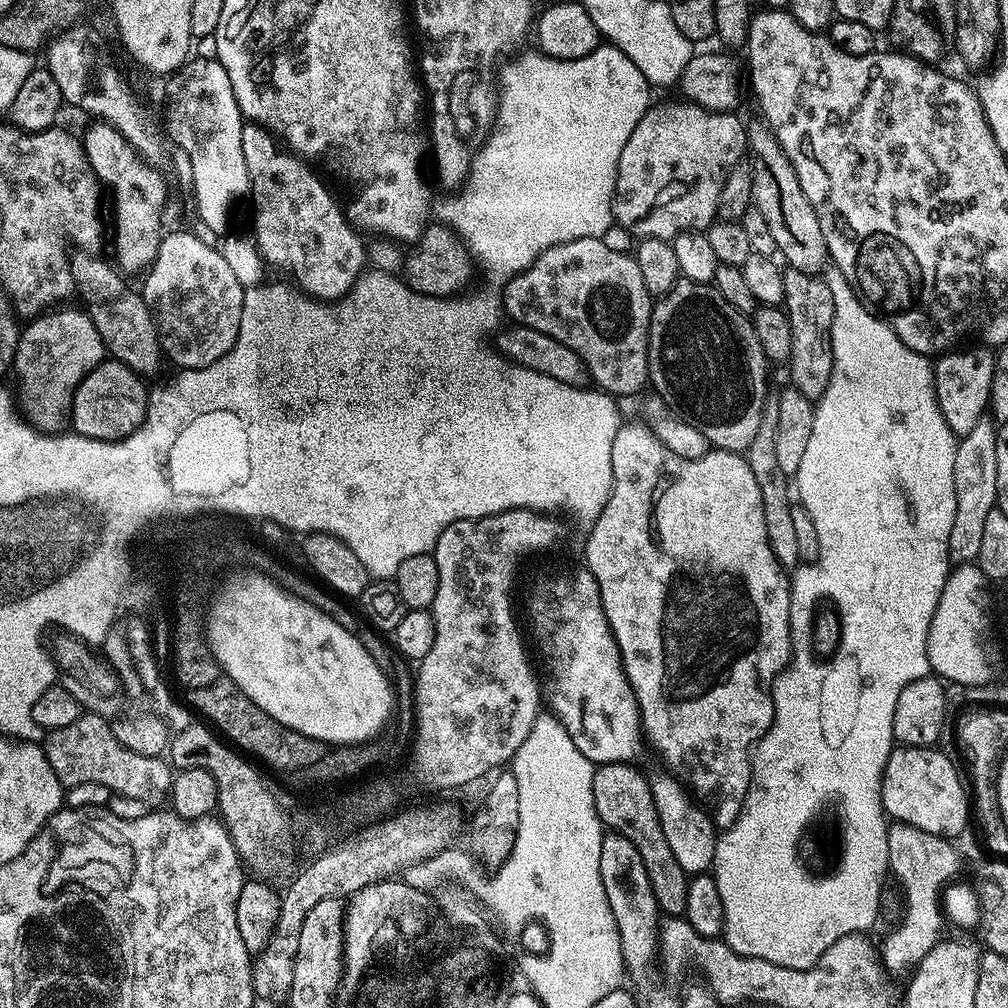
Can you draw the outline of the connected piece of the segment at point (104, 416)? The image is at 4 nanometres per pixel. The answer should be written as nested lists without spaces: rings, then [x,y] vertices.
[[[105,359],[72,394],[70,428],[75,435],[91,440],[121,440],[144,420],[144,408],[148,404],[148,392],[145,381],[131,368],[118,360]]]

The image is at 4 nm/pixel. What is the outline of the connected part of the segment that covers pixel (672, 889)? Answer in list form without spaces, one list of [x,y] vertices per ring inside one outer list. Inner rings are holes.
[[[633,763],[626,764],[602,764],[594,771],[594,806],[596,813],[600,815],[601,825],[605,829],[622,834],[634,842],[642,862],[646,866],[646,874],[650,874],[650,886],[654,890],[654,898],[658,902],[661,913],[664,916],[683,917],[686,906],[686,890],[688,889],[689,873],[678,866],[674,853],[666,843],[666,833],[662,831],[662,822],[658,822],[658,810],[654,810],[654,798],[649,779],[643,776]]]

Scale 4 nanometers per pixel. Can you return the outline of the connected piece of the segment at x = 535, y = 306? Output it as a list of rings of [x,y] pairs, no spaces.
[[[594,236],[550,246],[538,254],[532,267],[524,268],[502,289],[502,307],[517,325],[537,328],[542,334],[550,334],[550,338],[558,338],[562,346],[570,346],[582,358],[591,383],[613,398],[632,396],[648,384],[648,327],[653,303],[635,255],[610,250]]]

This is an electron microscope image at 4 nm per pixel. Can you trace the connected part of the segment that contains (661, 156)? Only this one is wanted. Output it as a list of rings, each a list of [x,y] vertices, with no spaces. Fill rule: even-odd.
[[[691,102],[679,103],[657,103],[649,107],[630,136],[626,150],[622,150],[620,173],[616,179],[614,220],[636,238],[671,242],[684,232],[707,229],[717,219],[724,183],[732,169],[745,159],[744,152],[748,148],[745,121],[740,121],[732,112],[711,112]]]

